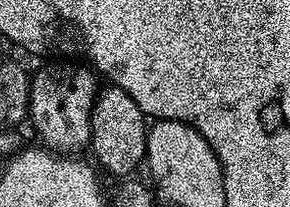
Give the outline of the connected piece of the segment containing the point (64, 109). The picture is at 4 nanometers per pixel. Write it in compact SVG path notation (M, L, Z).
M46 64L31 75L28 120L34 123L34 132L42 139L39 141L52 152L78 154L90 143L90 119L100 83L99 77L82 64Z

